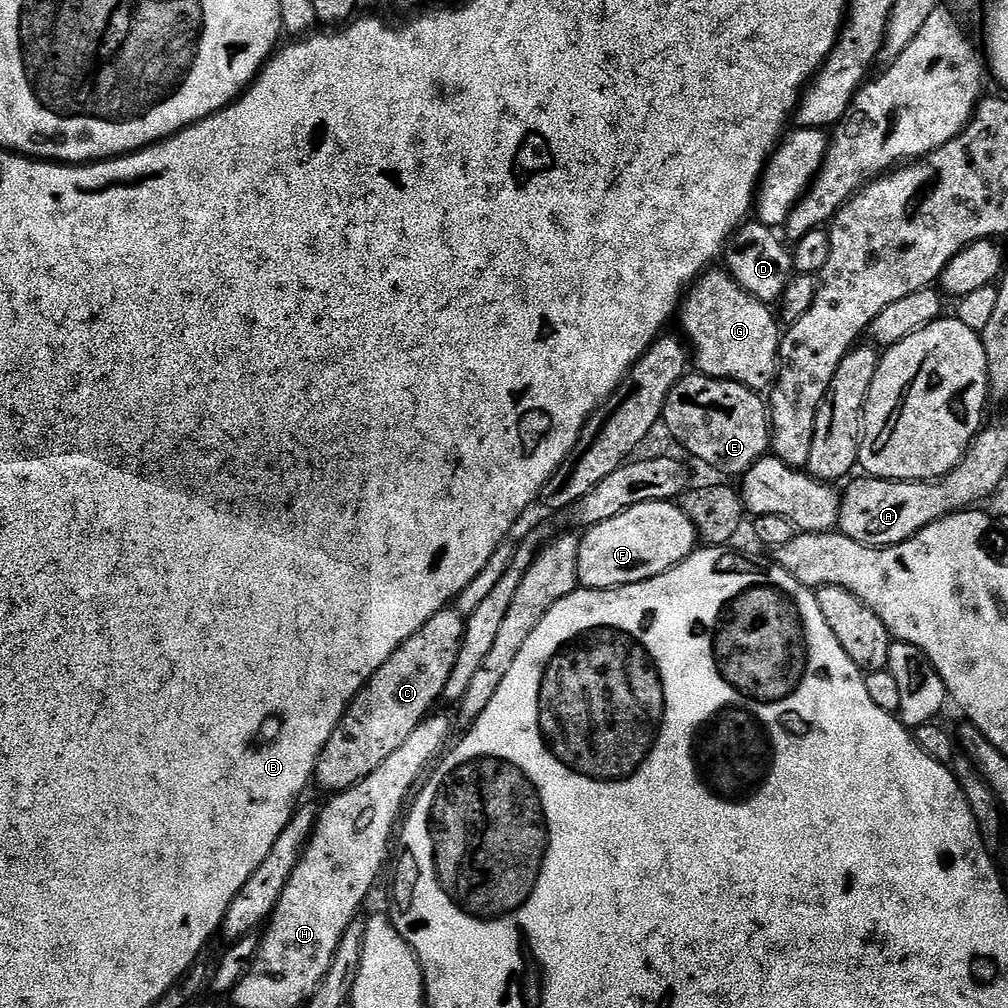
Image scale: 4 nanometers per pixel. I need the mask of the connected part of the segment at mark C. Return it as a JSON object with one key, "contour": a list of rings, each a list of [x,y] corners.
{"contour":[[[455,607],[443,608],[441,612],[434,614],[434,618],[430,618],[430,622],[426,622],[426,626],[422,626],[422,630],[418,630],[418,634],[406,638],[406,642],[402,642],[402,646],[398,646],[398,650],[390,654],[390,658],[372,676],[369,684],[371,691],[360,693],[352,700],[352,705],[338,722],[334,734],[330,734],[330,742],[326,742],[316,763],[315,787],[325,788],[328,794],[337,794],[354,787],[374,774],[374,770],[378,770],[378,766],[382,766],[382,762],[386,762],[386,758],[390,758],[390,754],[394,754],[394,750],[398,750],[398,746],[402,746],[402,742],[406,742],[406,738],[414,734],[419,724],[435,709],[432,707],[435,706],[436,699],[439,701],[444,693],[446,678],[450,678],[450,670],[454,668],[458,650],[462,646],[464,621],[465,617]]]}

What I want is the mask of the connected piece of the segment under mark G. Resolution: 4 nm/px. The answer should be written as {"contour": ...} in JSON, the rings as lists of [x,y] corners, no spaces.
{"contour":[[[715,271],[705,272],[685,291],[678,309],[679,331],[694,349],[695,371],[710,378],[733,380],[753,390],[771,389],[776,378],[782,335],[777,313],[742,290],[727,271]]]}

